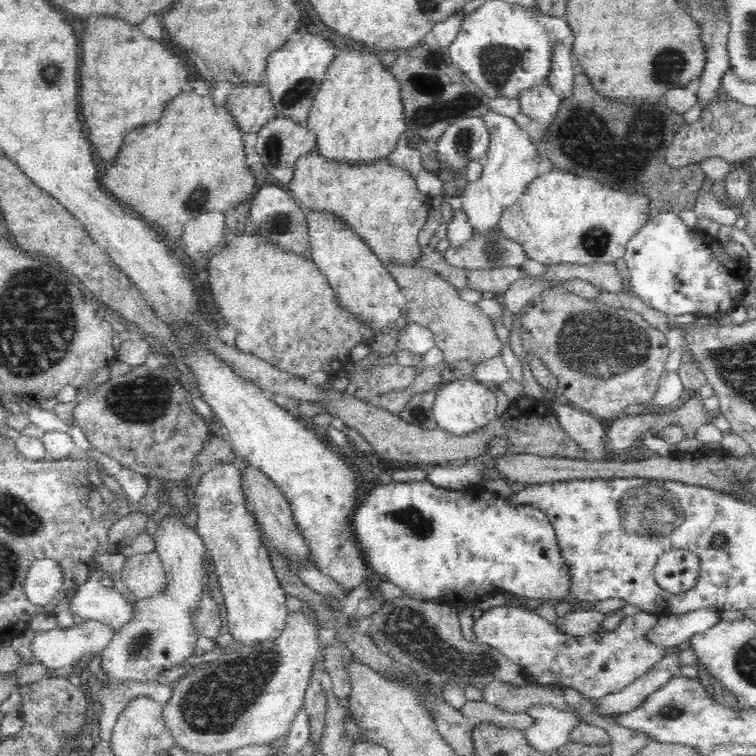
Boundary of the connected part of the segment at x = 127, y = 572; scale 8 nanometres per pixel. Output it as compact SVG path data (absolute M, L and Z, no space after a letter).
M156 550L125 558L121 578L130 589L133 599L143 601L157 594L167 593L167 571Z

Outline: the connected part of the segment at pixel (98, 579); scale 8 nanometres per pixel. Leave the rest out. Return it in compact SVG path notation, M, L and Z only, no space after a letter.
M96 567L87 581L75 590L72 613L83 620L94 620L119 631L136 618L135 603L114 586L102 585L105 575L101 568Z

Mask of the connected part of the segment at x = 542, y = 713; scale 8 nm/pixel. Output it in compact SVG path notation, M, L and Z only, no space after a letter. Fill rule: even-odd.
M530 704L524 712L532 717L532 726L526 728L525 735L532 747L540 752L564 746L571 740L572 729L583 722L578 711L564 712L552 704Z

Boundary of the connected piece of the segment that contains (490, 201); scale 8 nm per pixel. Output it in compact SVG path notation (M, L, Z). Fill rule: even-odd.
M488 110L483 120L490 132L490 143L483 160L482 174L478 180L468 182L460 198L461 209L468 215L475 234L494 230L499 226L498 222L504 208L516 202L528 188L529 182L544 172L543 149L534 145L528 132L520 128L514 122L514 118Z

